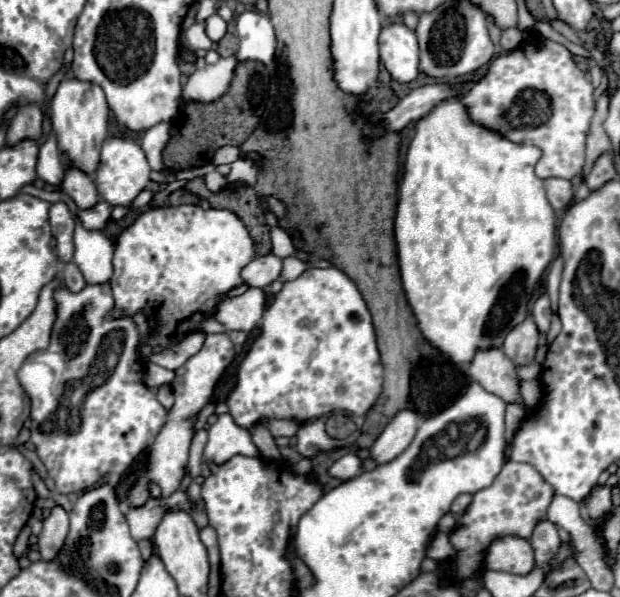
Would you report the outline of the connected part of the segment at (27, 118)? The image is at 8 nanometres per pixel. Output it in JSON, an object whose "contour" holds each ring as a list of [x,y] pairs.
{"contour":[[[37,102],[25,104],[9,124],[7,144],[17,144],[21,138],[39,140],[39,136],[41,136],[41,118],[43,118],[43,112],[41,112],[41,106]]]}

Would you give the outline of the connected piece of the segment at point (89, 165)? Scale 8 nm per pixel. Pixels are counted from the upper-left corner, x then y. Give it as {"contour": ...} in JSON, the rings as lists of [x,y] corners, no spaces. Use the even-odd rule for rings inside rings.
{"contour":[[[77,78],[61,80],[51,102],[51,116],[63,164],[73,162],[73,166],[81,166],[81,170],[93,172],[97,168],[101,144],[107,136],[107,120],[109,120],[109,106],[103,88],[99,84],[83,82]]]}

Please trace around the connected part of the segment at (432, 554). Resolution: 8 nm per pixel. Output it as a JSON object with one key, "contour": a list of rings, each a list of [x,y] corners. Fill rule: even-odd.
{"contour":[[[437,532],[430,541],[427,556],[437,562],[445,562],[449,558],[455,558],[455,550],[450,543],[449,535]]]}

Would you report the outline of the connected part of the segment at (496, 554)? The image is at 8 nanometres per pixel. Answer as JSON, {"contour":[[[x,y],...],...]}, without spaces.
{"contour":[[[499,536],[495,538],[485,554],[483,568],[485,570],[503,570],[511,574],[529,574],[535,566],[535,556],[529,540],[519,536]]]}

